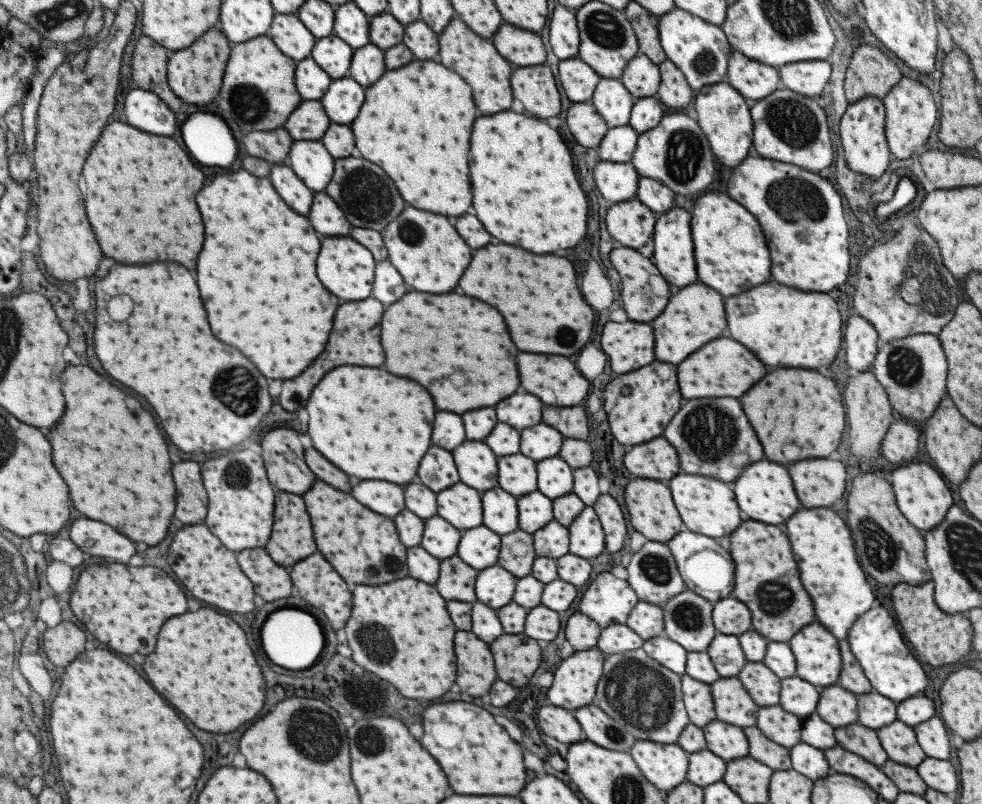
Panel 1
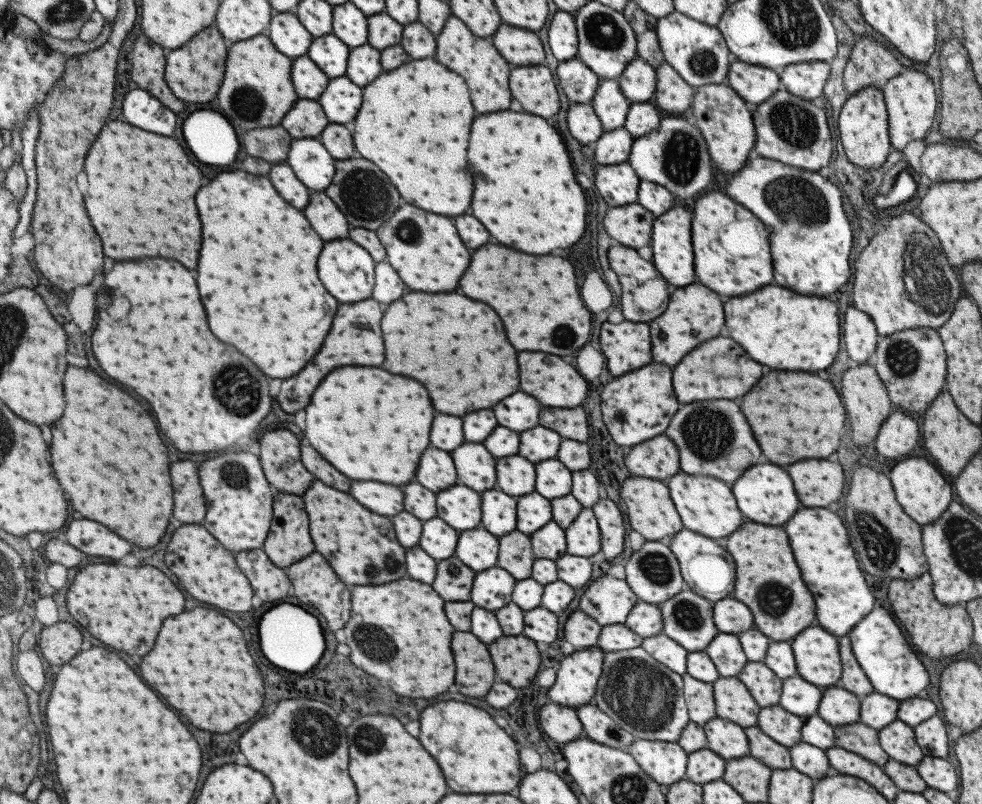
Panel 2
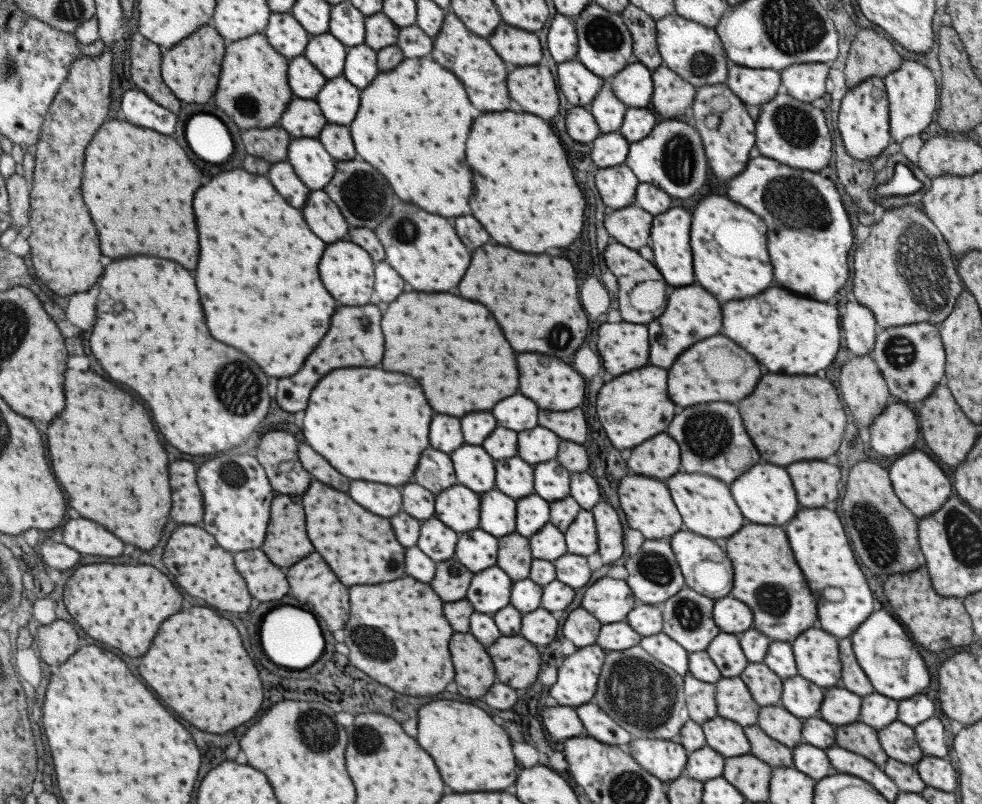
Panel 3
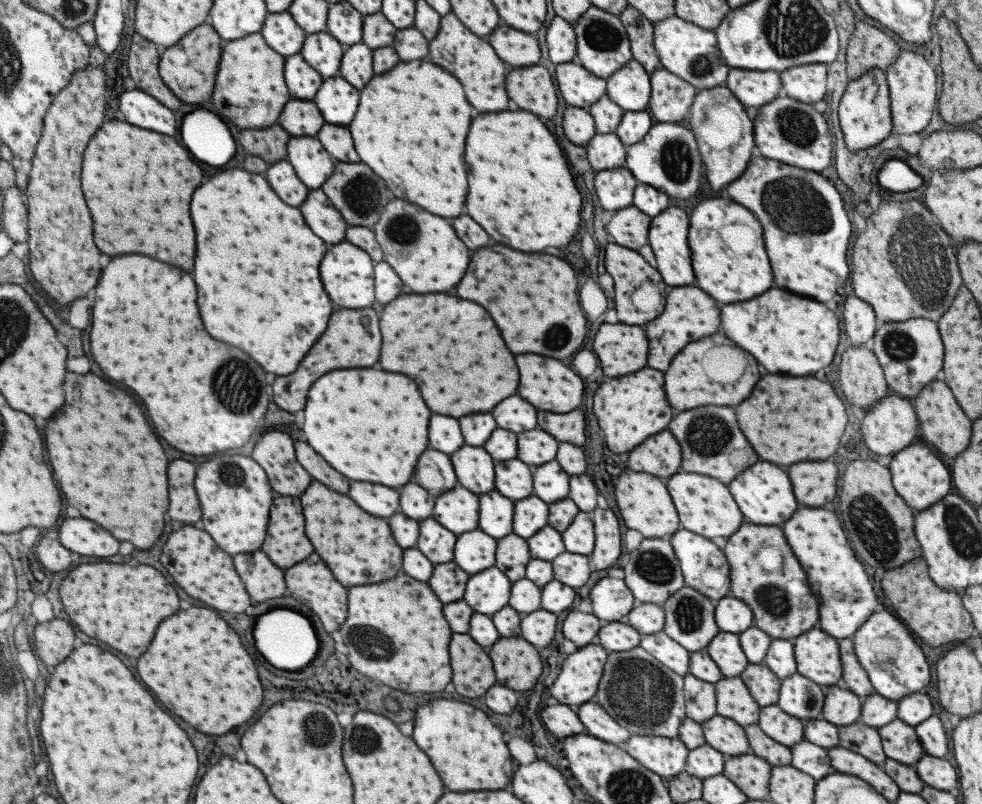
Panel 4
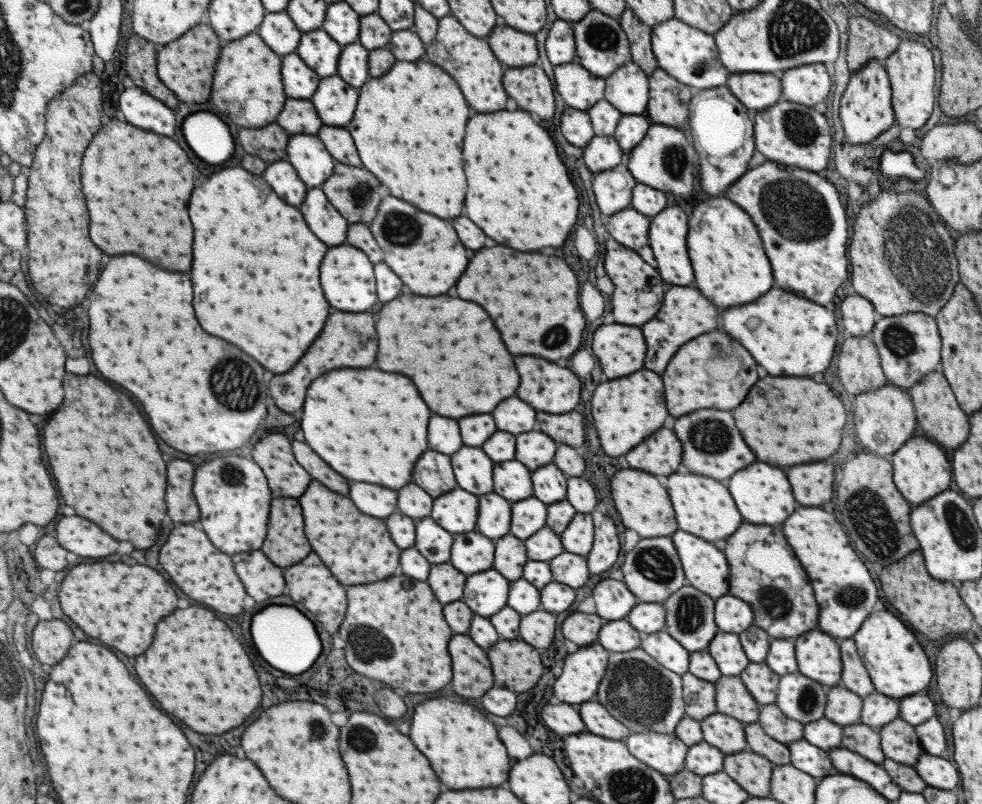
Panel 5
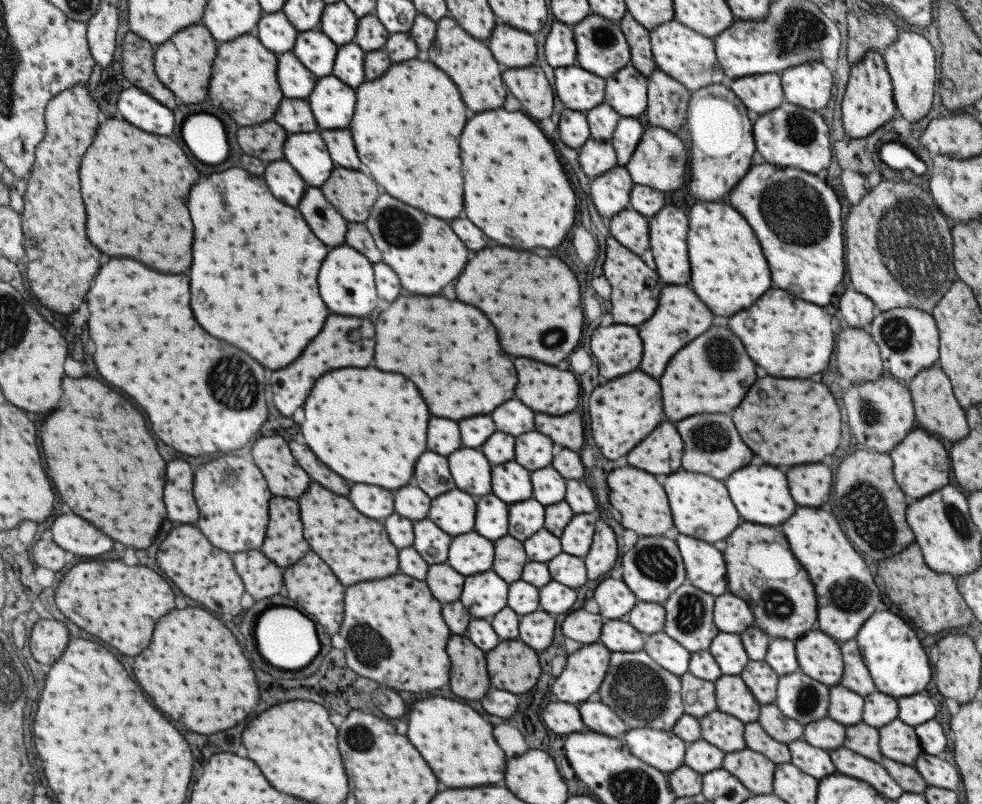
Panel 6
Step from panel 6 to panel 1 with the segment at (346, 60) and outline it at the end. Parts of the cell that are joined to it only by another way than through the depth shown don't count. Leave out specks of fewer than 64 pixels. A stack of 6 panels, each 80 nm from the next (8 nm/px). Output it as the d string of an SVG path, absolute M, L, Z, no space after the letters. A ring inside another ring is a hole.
M374 44L354 49L347 76L361 86L369 86L385 72L383 51Z

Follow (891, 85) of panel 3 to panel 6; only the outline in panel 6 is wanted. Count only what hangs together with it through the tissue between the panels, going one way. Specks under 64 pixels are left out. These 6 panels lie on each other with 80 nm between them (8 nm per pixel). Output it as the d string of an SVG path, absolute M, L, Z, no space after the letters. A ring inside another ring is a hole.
M897 30L897 37L882 53L887 72L892 84L892 97L895 103L896 112L907 122L917 122L921 120L929 108L931 108L931 98L933 88L935 88L935 60L934 51L931 44L913 32L901 32Z

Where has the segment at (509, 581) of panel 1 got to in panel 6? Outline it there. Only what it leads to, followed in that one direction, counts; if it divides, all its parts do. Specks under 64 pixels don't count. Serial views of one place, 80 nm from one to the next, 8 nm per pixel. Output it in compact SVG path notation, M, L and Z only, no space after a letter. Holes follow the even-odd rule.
M489 569L476 575L464 576L463 596L459 602L471 618L488 619L506 606L508 584Z

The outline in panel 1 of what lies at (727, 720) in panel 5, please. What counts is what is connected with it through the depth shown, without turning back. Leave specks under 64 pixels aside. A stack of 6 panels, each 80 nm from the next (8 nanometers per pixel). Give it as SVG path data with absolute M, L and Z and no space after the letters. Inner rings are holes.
M713 719L702 727L705 749L724 761L748 756L742 728Z

